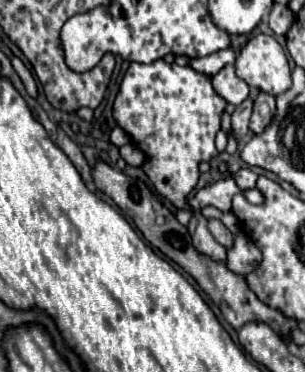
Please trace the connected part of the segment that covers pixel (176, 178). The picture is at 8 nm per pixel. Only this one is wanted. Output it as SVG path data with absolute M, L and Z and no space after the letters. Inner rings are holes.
M158 59L150 65L130 63L120 83L112 115L128 133L130 141L146 155L142 169L154 183L156 191L170 199L178 209L192 211L188 195L198 185L198 163L218 157L214 139L220 131L224 109L226 101L216 95L208 75L194 71L190 65L180 67ZM158 127L162 131L154 137Z

